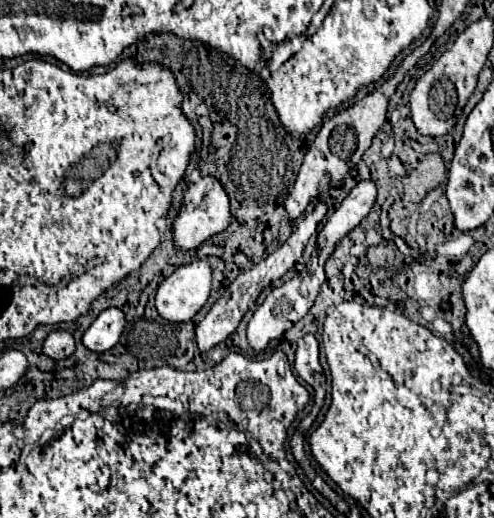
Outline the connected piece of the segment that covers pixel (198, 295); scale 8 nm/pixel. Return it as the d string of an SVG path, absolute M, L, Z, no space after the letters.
M207 261L177 267L157 289L155 305L167 321L189 321L209 299L213 269Z

